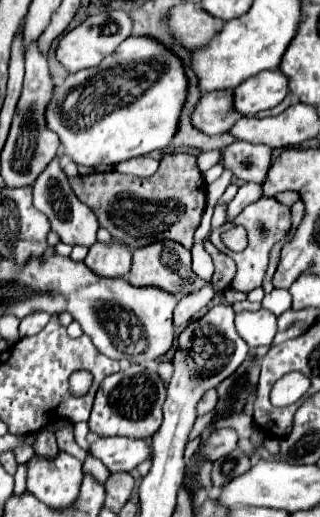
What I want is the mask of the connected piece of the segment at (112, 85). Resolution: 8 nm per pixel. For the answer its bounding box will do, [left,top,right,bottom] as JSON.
[45,38,187,166]

